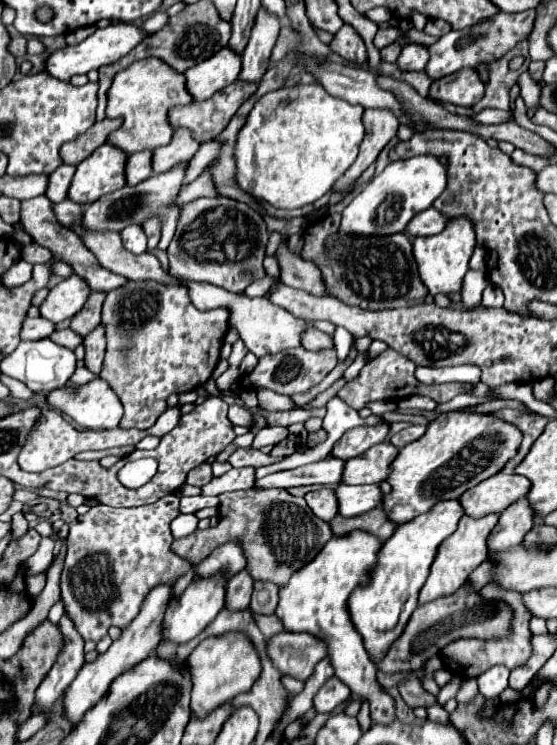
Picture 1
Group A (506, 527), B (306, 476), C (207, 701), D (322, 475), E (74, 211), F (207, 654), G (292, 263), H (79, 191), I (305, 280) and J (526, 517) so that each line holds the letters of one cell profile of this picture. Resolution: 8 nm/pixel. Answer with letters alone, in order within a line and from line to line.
A J
B D
C F
E
G I
H

